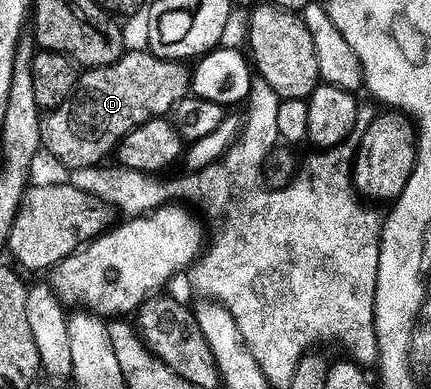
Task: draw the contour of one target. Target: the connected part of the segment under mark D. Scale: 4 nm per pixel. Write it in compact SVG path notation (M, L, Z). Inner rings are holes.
M129 50L128 52L125 52L123 58L117 61L116 64L112 64L106 68L90 69L86 72L83 72L77 80L75 93L72 94L71 98L64 102L62 106L57 107L53 111L47 111L41 116L40 135L42 149L46 153L48 151L58 162L62 163L66 167L65 170L68 170L69 172L78 169L101 166L107 160L105 158L109 154L111 156L118 149L123 137L136 130L136 128L144 125L146 122L169 116L177 104L189 97L191 94L192 71L190 67L187 68L186 66L188 65L184 64L183 62L177 60L167 60L160 55L157 55L156 57L146 51Z

